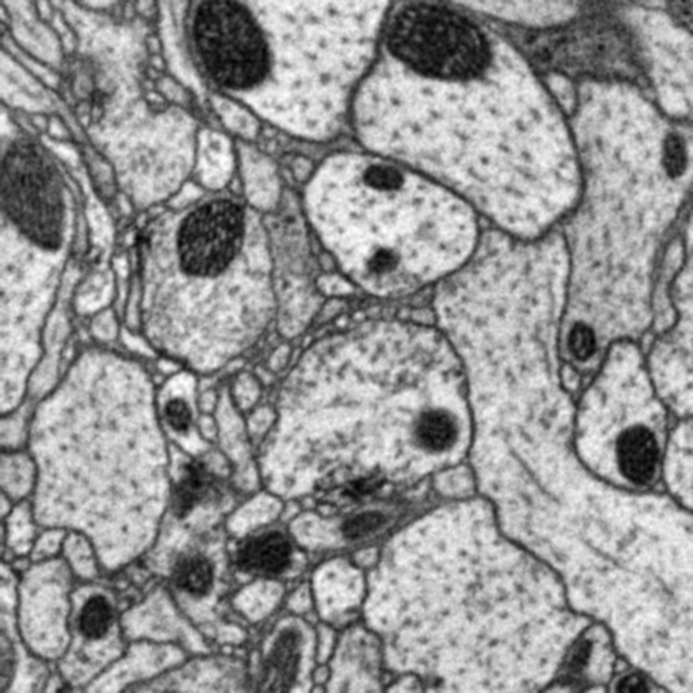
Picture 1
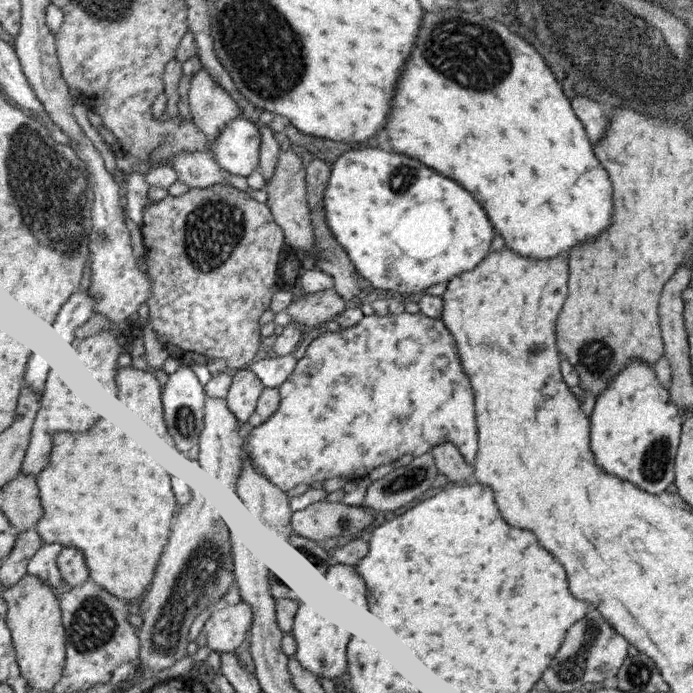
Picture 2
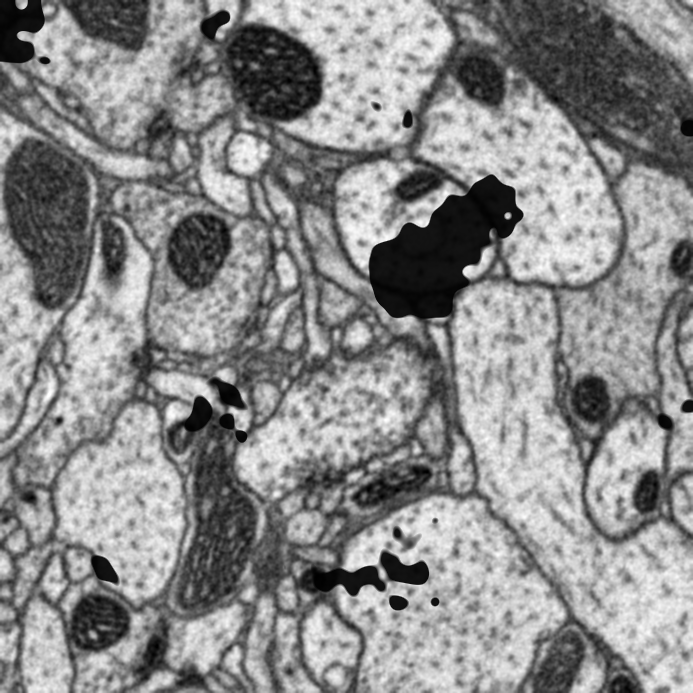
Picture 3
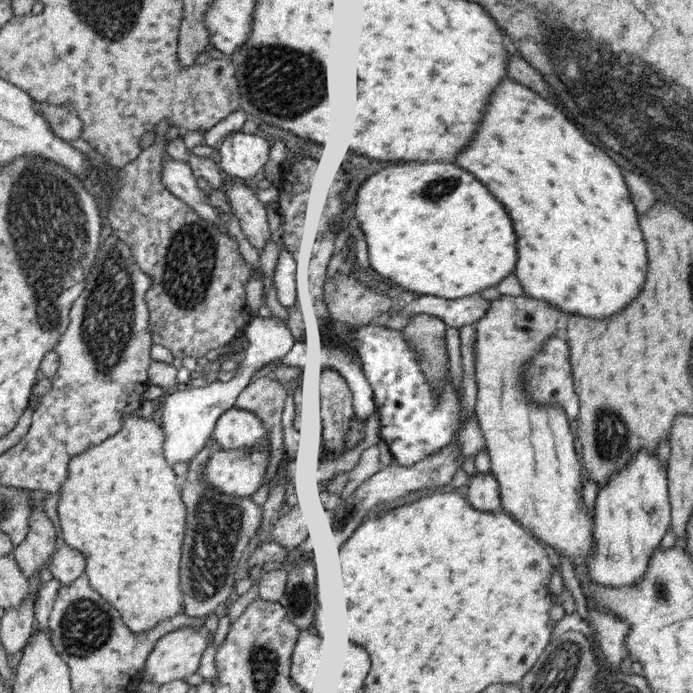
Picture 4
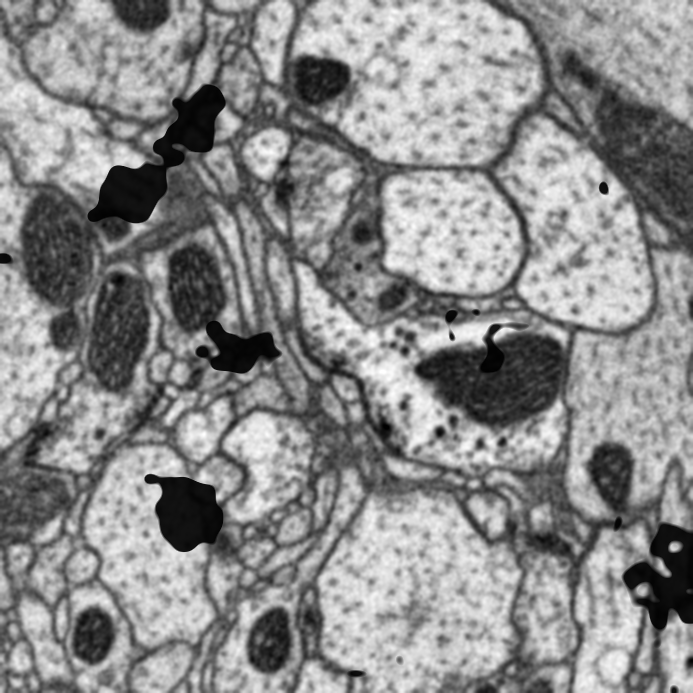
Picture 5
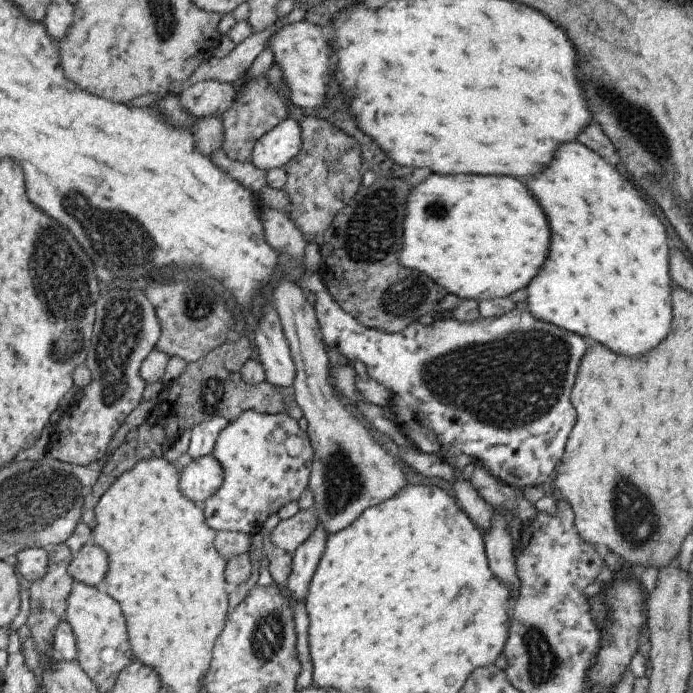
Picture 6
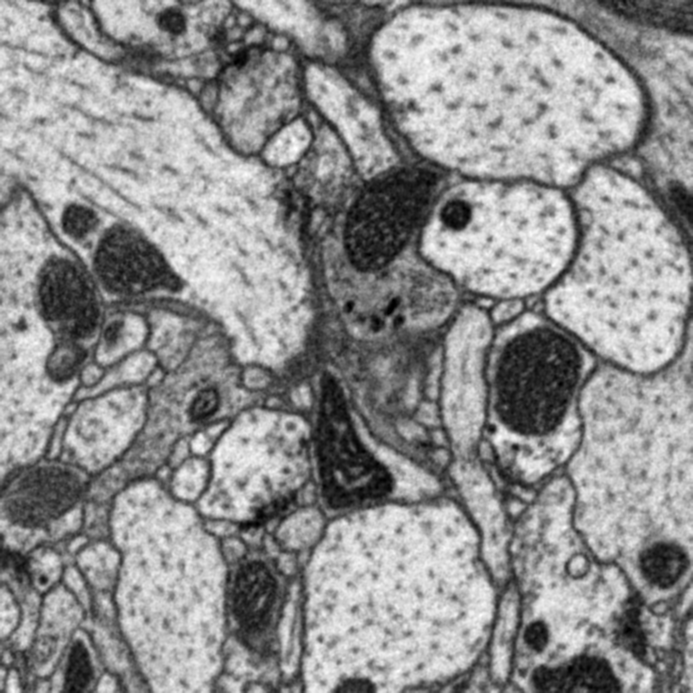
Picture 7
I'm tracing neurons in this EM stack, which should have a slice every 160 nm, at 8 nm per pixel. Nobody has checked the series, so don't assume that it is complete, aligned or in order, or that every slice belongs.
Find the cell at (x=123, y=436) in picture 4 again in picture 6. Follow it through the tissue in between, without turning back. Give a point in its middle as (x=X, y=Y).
(x=163, y=569)

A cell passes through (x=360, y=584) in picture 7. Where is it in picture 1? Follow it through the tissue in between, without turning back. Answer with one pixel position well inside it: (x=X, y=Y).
(x=487, y=626)

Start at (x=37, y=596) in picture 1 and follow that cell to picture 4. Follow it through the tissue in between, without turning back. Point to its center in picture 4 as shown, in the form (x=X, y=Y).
(x=42, y=692)

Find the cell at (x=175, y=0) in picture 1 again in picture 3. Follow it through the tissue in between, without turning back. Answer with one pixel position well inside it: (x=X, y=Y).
(x=229, y=193)

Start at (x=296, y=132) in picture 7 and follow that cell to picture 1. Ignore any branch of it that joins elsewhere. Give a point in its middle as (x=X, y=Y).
(x=214, y=169)

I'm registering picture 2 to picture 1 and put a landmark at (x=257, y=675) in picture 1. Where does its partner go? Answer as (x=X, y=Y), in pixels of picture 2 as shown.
(x=246, y=687)

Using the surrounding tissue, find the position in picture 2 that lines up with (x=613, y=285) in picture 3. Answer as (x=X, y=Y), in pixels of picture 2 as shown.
(x=620, y=277)

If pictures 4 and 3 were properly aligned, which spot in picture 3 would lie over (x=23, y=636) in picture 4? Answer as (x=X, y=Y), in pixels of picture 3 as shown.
(x=31, y=636)

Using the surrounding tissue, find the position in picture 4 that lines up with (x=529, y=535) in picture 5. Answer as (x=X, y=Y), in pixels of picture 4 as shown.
(x=538, y=535)

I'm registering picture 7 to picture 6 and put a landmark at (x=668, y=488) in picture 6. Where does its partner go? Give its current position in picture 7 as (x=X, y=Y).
(x=668, y=488)

